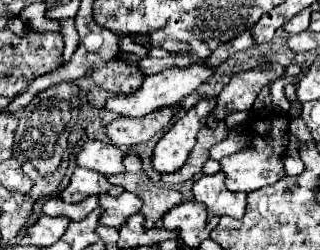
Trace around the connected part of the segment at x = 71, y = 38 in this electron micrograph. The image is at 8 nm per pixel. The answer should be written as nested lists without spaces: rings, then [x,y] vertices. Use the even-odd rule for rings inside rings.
[[[60,19],[60,33],[62,33],[64,40],[64,50],[63,50],[63,65],[67,64],[71,60],[73,53],[75,52],[79,44],[79,35],[76,31],[74,19]]]

